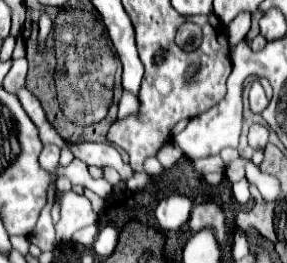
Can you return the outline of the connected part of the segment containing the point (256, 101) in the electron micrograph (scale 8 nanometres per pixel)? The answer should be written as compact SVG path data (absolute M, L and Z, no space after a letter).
M253 81L251 85L251 91L249 91L249 105L251 105L251 111L253 113L261 113L265 107L267 107L269 99L265 97L265 91L261 87L259 81Z

